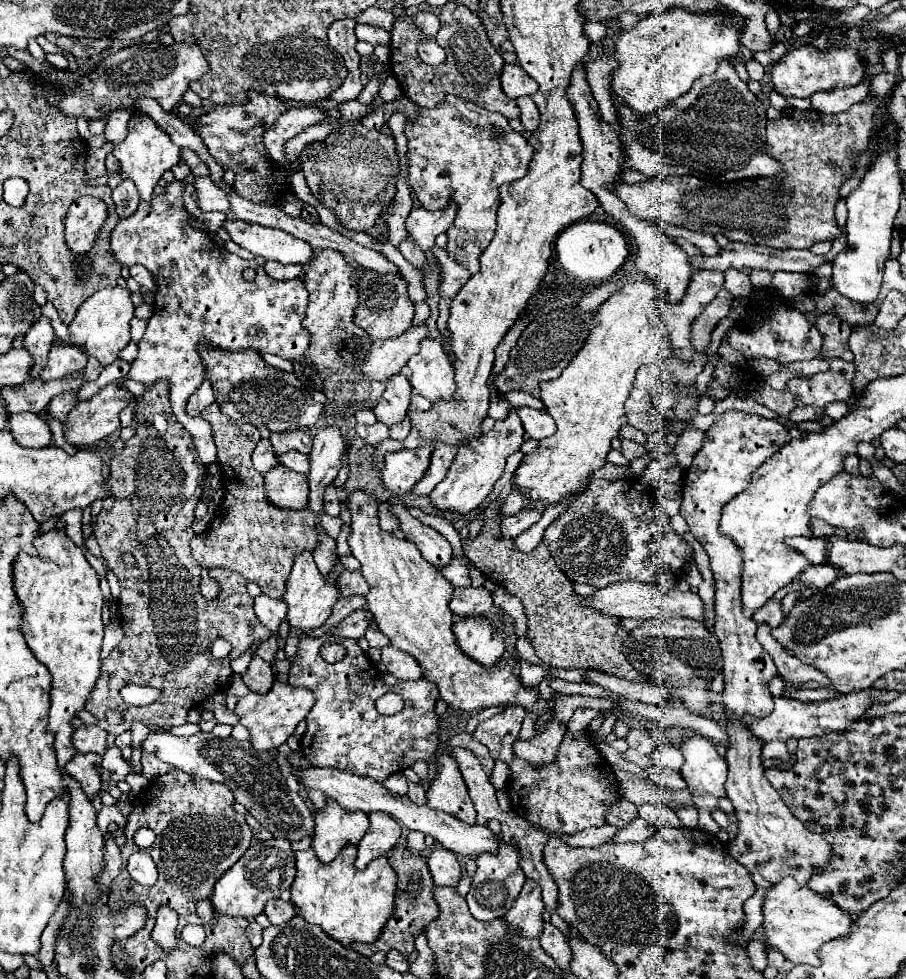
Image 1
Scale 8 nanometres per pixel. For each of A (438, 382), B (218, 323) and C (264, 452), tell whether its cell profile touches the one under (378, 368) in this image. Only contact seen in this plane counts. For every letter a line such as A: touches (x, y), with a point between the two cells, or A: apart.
A: touches (416, 353)
B: apart
C: apart

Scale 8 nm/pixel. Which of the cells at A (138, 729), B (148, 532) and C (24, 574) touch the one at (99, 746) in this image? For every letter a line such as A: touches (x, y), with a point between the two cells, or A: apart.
A: apart
B: touches (103, 728)
C: touches (71, 740)

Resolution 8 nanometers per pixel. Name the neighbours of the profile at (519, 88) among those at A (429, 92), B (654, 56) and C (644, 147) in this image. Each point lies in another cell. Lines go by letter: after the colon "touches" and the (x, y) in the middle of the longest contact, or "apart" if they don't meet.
A: touches (501, 86)
B: apart
C: apart

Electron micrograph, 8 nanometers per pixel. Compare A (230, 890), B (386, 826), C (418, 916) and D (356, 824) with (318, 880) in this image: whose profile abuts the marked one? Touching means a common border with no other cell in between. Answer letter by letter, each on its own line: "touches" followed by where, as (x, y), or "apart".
A: touches (295, 869)
B: touches (368, 863)
C: touches (393, 908)
D: touches (334, 857)

